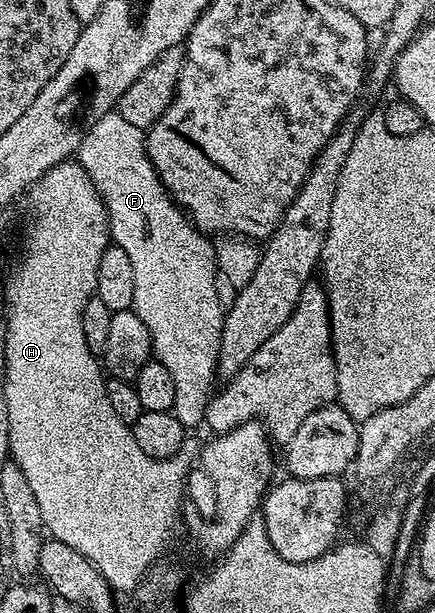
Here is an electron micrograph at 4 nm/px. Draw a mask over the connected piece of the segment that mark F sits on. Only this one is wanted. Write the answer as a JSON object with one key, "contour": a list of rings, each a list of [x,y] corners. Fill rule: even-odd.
{"contour":[[[115,110],[108,112],[87,129],[83,142],[77,147],[75,159],[83,166],[95,190],[100,192],[105,202],[112,243],[118,244],[131,262],[131,270],[135,274],[132,311],[136,312],[143,326],[147,326],[153,343],[153,356],[163,366],[167,366],[175,382],[175,406],[172,414],[179,418],[184,428],[193,430],[196,424],[200,425],[205,419],[205,408],[214,391],[213,380],[218,379],[219,342],[221,327],[225,321],[219,294],[215,294],[215,278],[218,273],[214,263],[215,244],[189,219],[181,205],[173,201],[172,195],[166,192],[155,166],[145,153],[145,134],[146,129],[131,126],[131,122],[123,118],[123,114]]]}

